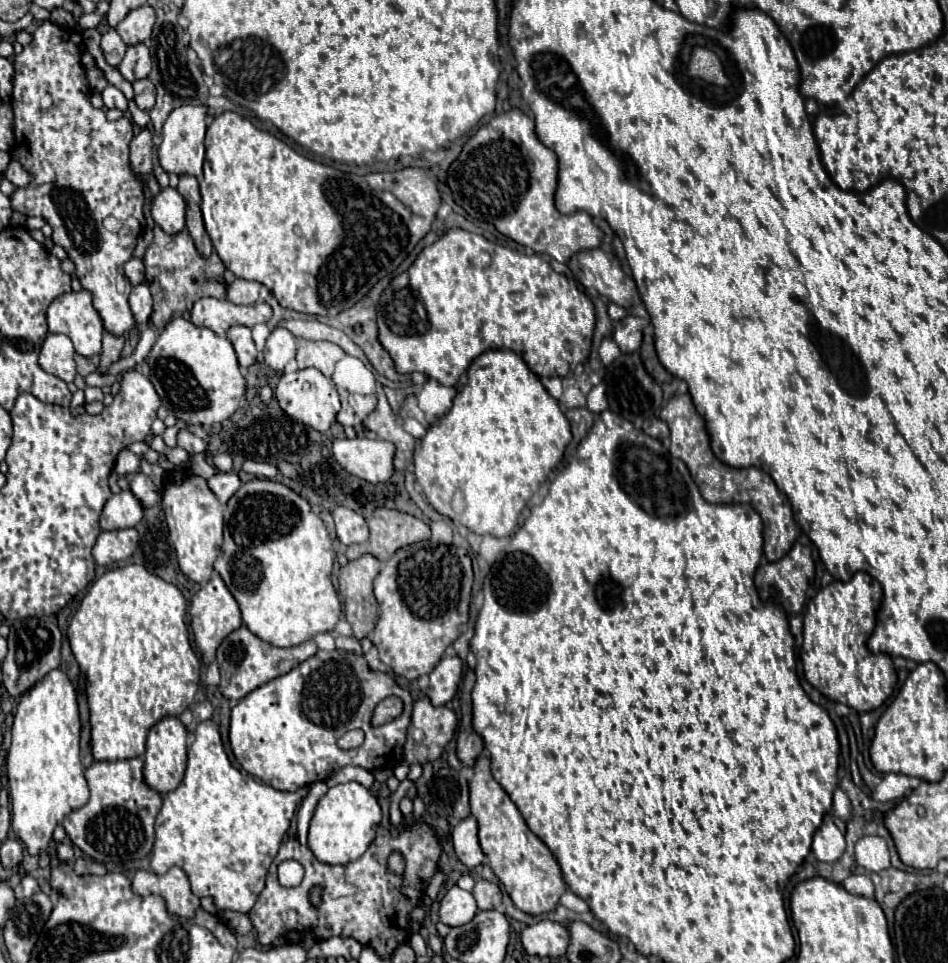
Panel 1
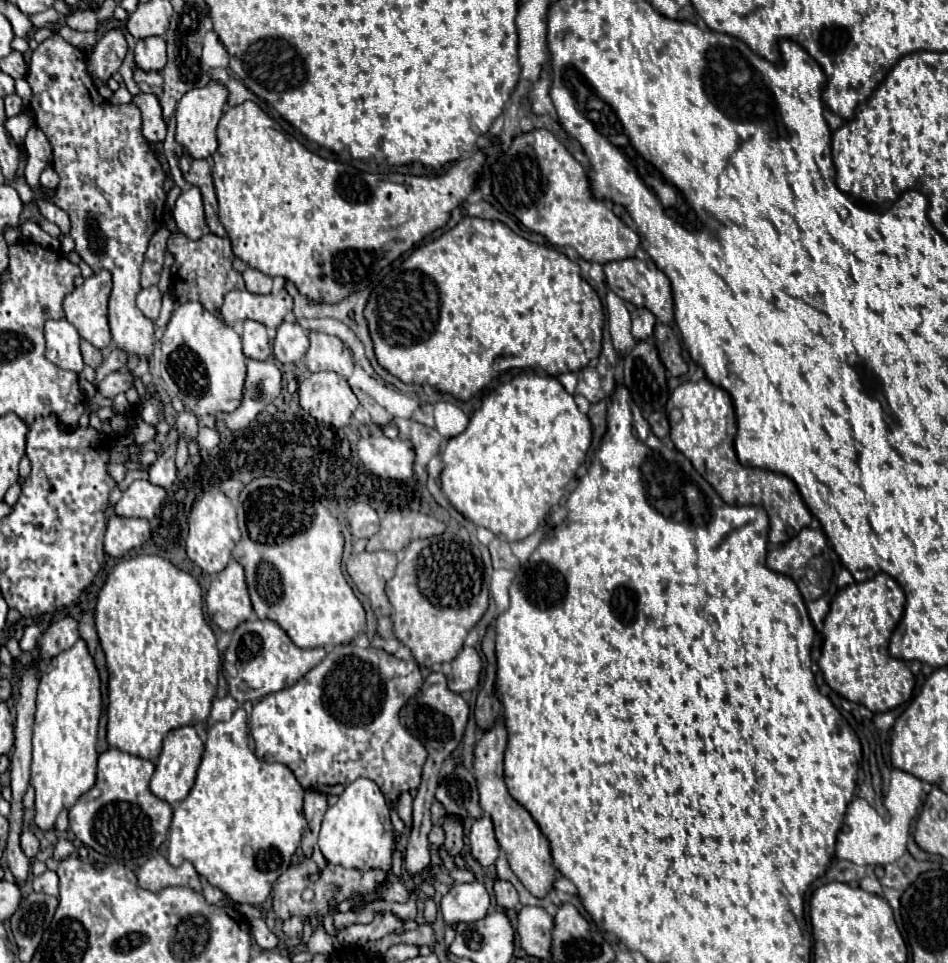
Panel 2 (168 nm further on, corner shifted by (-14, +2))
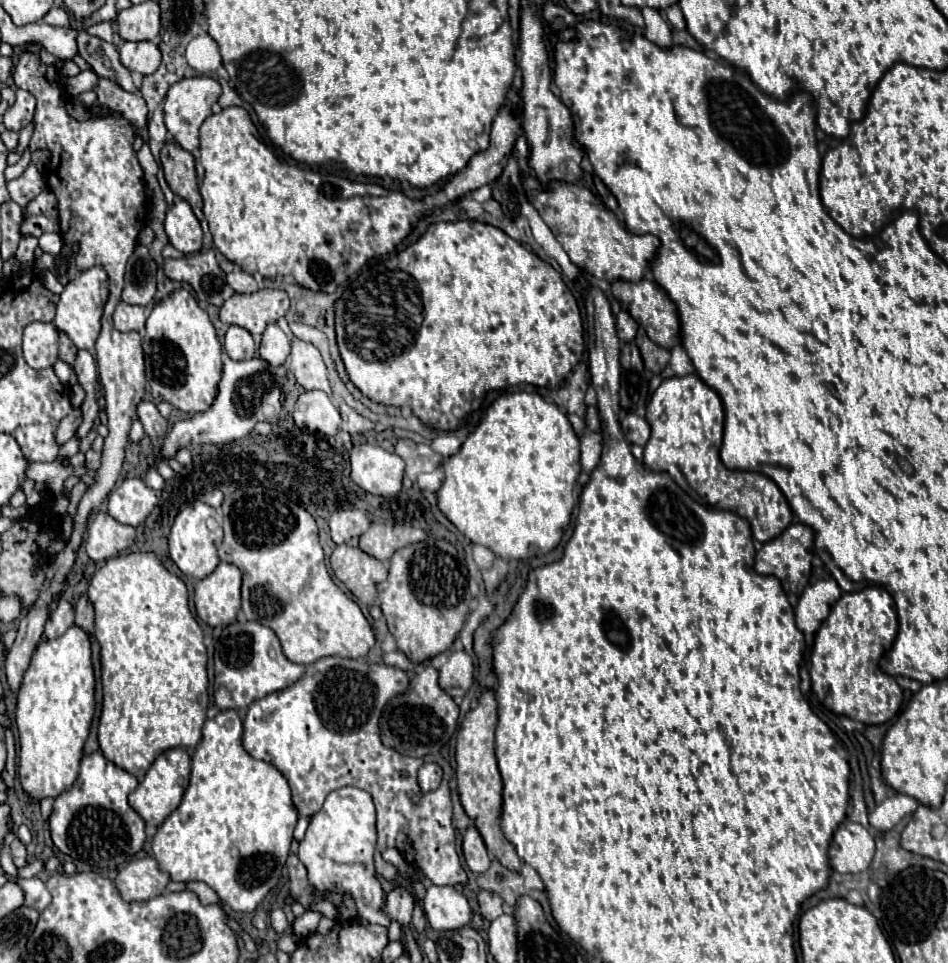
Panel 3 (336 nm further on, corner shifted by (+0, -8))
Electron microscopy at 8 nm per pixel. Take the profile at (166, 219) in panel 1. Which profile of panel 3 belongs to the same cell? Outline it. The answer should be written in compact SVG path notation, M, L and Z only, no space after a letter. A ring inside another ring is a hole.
M178 201L172 205L172 209L166 213L164 229L170 243L178 251L188 255L188 253L198 253L202 249L204 231L186 201Z

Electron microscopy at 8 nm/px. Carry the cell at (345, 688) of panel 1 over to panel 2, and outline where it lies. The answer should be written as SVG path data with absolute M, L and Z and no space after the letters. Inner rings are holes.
M352 643L336 645L294 685L270 693L254 703L248 721L256 747L254 753L258 759L268 763L282 763L290 767L304 789L324 795L340 795L344 787L358 777L368 777L380 785L388 803L396 801L402 791L410 791L420 785L422 765L428 755L420 741L416 741L416 737L412 737L400 723L400 709L420 691L422 683L420 669L414 661L396 659L374 647L362 649Z

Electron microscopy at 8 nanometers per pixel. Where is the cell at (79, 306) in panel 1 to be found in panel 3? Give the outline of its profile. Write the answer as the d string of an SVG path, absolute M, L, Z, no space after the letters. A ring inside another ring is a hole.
M100 265L90 267L90 269L82 271L76 279L72 279L64 287L64 291L60 293L54 325L60 331L68 333L78 349L92 351L92 347L100 335L100 319L102 319L102 311L104 311L106 301L108 301L108 275Z

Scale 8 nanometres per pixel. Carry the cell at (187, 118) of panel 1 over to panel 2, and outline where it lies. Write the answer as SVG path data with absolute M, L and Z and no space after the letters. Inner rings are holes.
M212 81L212 85L206 85L204 89L188 91L178 101L178 107L176 107L176 141L194 159L208 159L216 153L216 149L218 149L216 127L218 127L218 121L224 113L222 109L226 105L226 97L228 97L228 89L224 85Z

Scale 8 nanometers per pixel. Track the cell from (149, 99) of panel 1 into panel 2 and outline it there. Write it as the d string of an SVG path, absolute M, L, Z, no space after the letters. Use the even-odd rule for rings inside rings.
M136 69L134 71L134 81L142 89L142 93L152 93L156 97L160 97L162 87L164 87L164 81L162 81L160 73L144 73L144 71Z

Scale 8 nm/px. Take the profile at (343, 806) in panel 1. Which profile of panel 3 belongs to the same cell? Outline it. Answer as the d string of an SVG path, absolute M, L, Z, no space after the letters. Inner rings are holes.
M340 787L328 793L322 809L310 819L306 835L300 843L300 861L308 869L308 881L320 891L350 893L358 907L362 923L390 925L390 919L382 915L384 891L374 871L374 847L376 847L376 811L372 795L360 787Z

